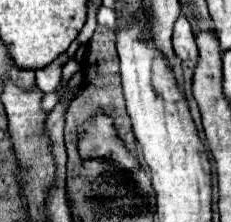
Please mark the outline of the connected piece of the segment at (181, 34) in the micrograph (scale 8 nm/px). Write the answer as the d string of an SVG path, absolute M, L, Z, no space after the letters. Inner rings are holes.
M179 16L175 22L173 30L173 50L181 60L197 60L197 44L195 44L195 34L191 30L191 24L187 18Z

